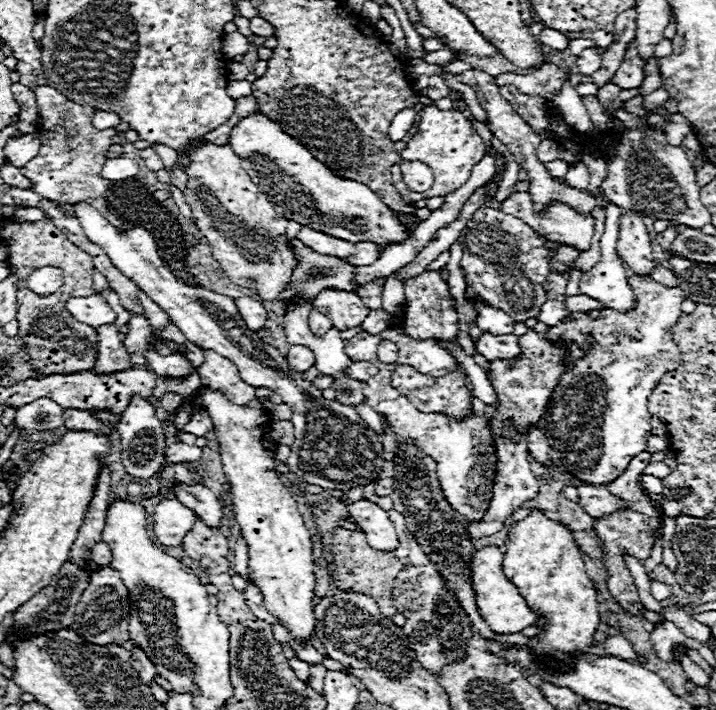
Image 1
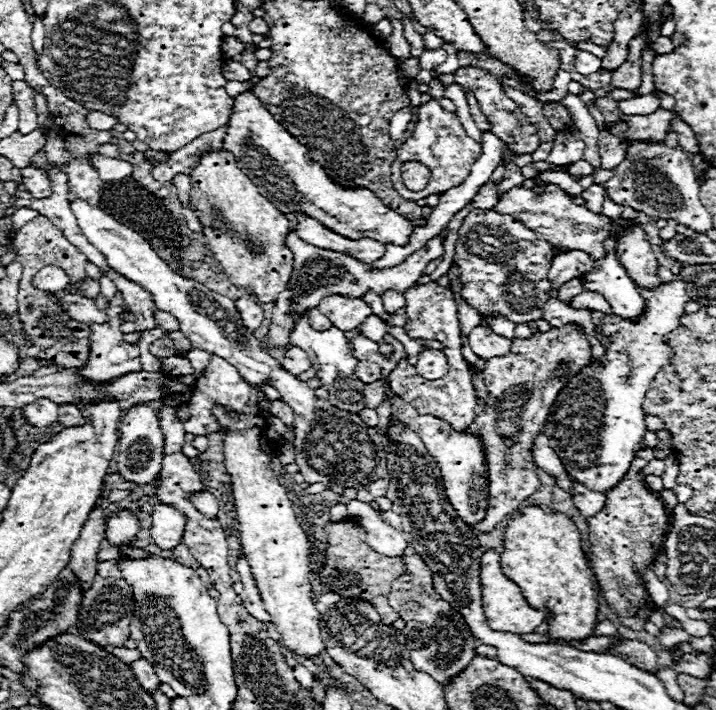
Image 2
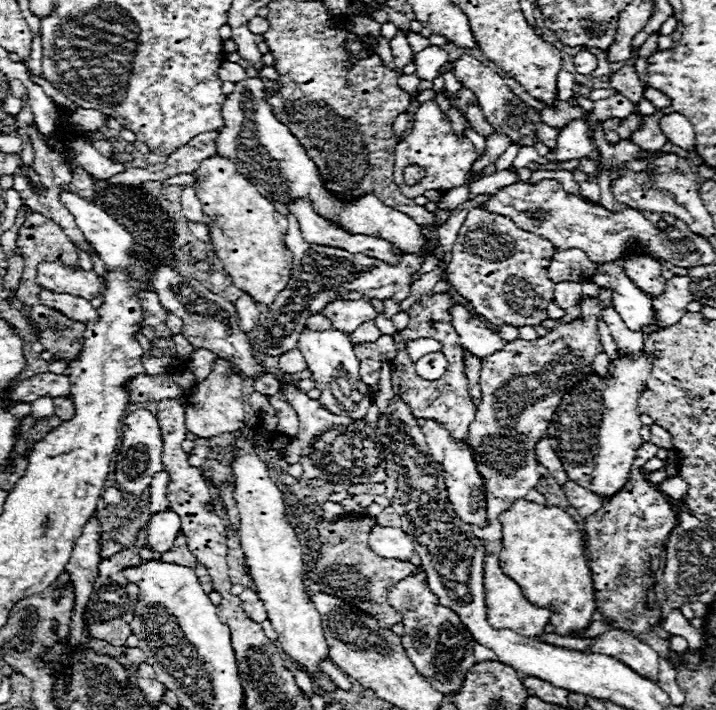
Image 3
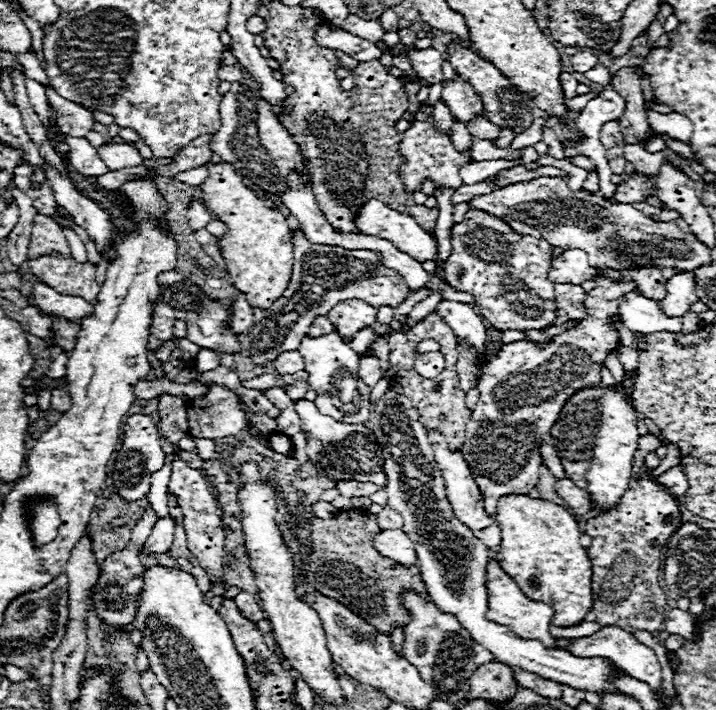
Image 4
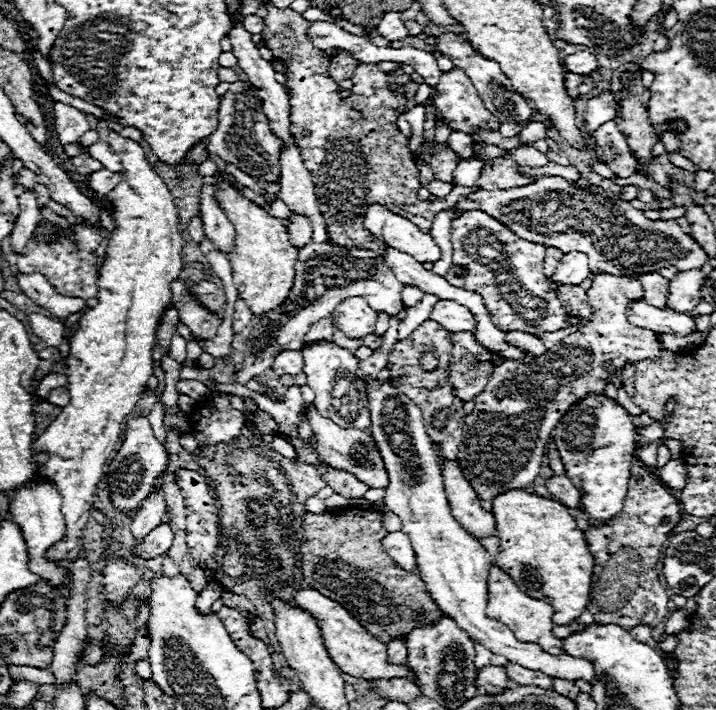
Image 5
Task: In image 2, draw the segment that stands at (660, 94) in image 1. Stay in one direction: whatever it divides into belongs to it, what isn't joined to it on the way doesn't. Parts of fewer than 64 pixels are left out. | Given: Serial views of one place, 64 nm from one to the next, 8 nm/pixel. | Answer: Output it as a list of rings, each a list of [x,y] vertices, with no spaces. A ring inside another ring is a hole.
[[[648,94],[648,96],[638,96],[632,100],[618,100],[618,110],[620,114],[652,114],[658,110],[658,98]]]

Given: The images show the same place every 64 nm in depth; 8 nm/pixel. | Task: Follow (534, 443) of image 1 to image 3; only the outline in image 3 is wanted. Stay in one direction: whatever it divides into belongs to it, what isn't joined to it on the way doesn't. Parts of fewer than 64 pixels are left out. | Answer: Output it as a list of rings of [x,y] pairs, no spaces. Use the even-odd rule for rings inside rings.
[[[542,438],[542,440],[536,444],[536,456],[538,456],[538,462],[550,472],[552,478],[556,478],[558,484],[564,484],[564,482],[568,480],[568,476],[566,476],[566,472],[564,472],[564,468],[562,468],[562,462],[560,462],[560,458],[556,456],[556,452],[554,452],[554,448],[550,446],[548,440]]]

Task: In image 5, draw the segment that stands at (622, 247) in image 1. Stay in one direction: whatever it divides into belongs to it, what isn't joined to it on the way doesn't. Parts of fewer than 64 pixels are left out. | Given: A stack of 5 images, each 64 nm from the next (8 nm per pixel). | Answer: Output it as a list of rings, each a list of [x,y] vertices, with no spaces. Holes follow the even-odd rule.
[[[658,272],[650,274],[640,274],[638,276],[642,288],[644,288],[644,300],[656,308],[668,308],[666,306],[666,296],[668,296],[668,280],[660,276]]]

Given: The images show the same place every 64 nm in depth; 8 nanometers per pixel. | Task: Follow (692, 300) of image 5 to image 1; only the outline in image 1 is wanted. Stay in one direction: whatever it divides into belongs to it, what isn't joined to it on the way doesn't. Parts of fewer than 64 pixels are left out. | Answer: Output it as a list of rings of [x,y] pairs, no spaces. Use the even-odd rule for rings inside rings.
[[[630,276],[628,282],[638,298],[634,310],[620,314],[604,308],[596,320],[588,314],[574,312],[572,318],[546,332],[552,340],[558,336],[574,340],[586,352],[586,356],[560,378],[540,420],[540,430],[548,436],[554,458],[560,460],[566,472],[586,484],[610,484],[628,468],[636,454],[646,450],[652,418],[646,400],[656,382],[668,370],[680,366],[680,352],[672,342],[672,328],[682,316],[680,304],[686,298],[682,288],[666,288],[640,276]],[[588,332],[592,334],[592,342],[586,340]]]

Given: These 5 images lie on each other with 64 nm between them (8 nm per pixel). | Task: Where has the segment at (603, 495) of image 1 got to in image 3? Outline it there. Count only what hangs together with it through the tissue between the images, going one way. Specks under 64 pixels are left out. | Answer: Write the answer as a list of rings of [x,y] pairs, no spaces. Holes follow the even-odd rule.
[[[568,480],[566,484],[562,484],[562,492],[568,498],[568,502],[578,510],[578,514],[582,518],[590,516],[592,512],[596,512],[598,508],[602,508],[602,498],[582,486],[578,486],[576,482]]]

